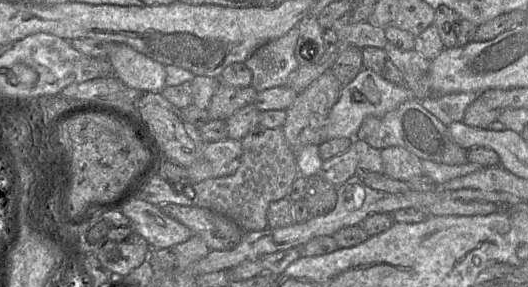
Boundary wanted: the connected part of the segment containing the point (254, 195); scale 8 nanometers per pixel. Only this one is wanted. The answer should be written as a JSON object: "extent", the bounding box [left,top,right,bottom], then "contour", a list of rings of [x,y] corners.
{"extent":[182,125,299,233],"contour":[[[257,125],[241,139],[241,144],[243,154],[233,174],[189,184],[192,186],[187,186],[182,193],[193,199],[193,206],[210,209],[232,219],[245,233],[261,231],[268,227],[270,203],[285,198],[299,175],[296,156],[282,128]]]}

